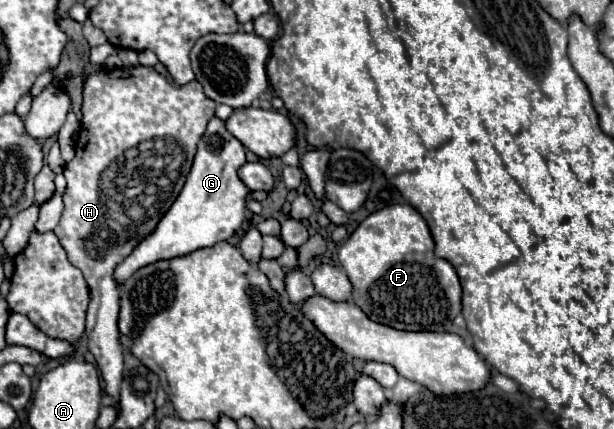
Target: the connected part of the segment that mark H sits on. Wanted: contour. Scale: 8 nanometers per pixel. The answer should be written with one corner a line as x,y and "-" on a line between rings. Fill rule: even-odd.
154,66
116,68
90,74
82,94
82,128
76,138
76,158
64,166
68,186
64,194
64,212
54,234
68,252
68,260
84,272
90,286
92,300
86,314
88,348
98,362
106,392
118,400
124,362
116,324
120,284
114,280
114,270
156,230
162,216
178,198
190,174
196,144
204,134
208,120
214,116
216,102
204,94
198,80
176,86
-
156,138
162,138
164,142
162,152
150,148
148,160
118,162
128,148
136,148
138,144

